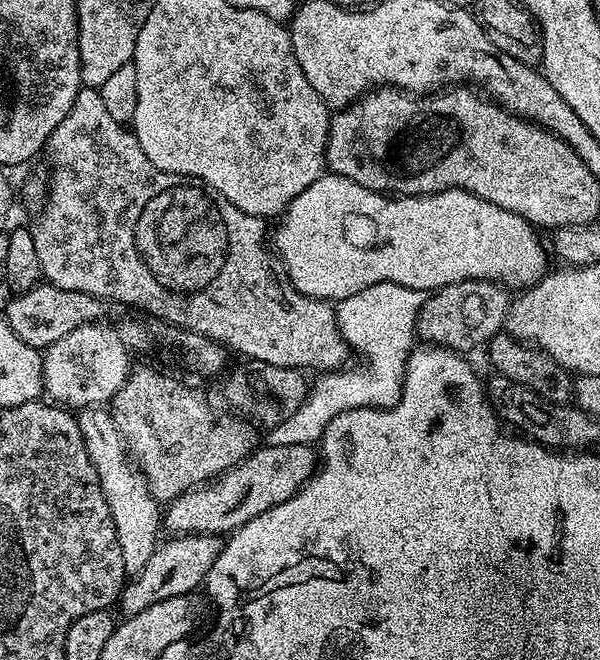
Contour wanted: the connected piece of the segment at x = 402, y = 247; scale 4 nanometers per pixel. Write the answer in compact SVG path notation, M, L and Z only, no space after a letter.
M325 174L319 176L314 182L310 182L310 186L306 186L306 190L302 190L302 194L298 194L298 198L294 198L294 202L288 204L279 217L278 223L280 225L276 228L274 252L278 260L278 255L280 255L280 260L284 263L285 270L288 271L287 283L291 284L303 296L309 296L315 300L339 302L350 298L350 294L358 294L358 290L369 288L375 284L397 284L398 286L406 286L410 290L427 293L429 290L444 288L448 284L463 280L495 280L496 283L503 284L509 290L523 290L537 284L550 268L548 265L550 256L546 251L545 241L543 244L536 237L538 232L533 225L529 224L523 216L514 214L510 210L502 210L502 206L498 206L494 202L486 202L482 198L470 194L465 188L447 188L425 196L393 196L383 192L375 192L366 186L358 186L358 182L350 182L350 178Z

